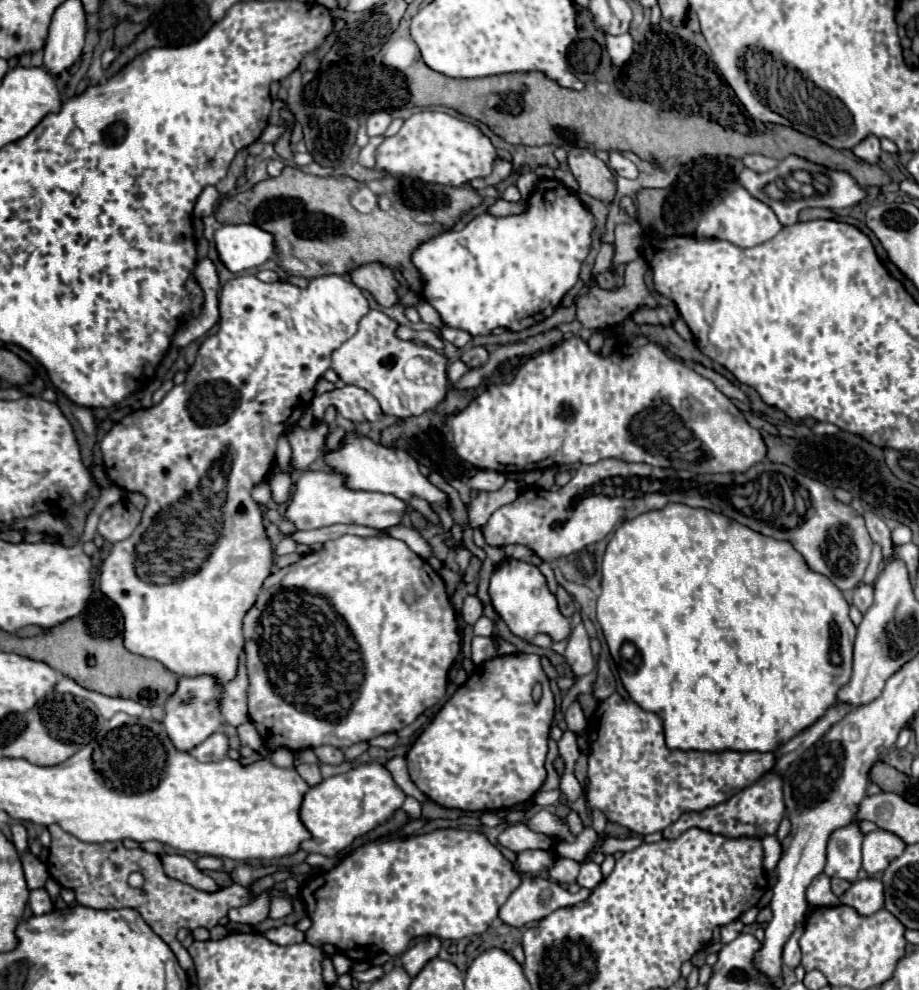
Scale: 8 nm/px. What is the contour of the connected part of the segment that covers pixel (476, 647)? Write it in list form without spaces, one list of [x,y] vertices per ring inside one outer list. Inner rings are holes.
[[[474,636],[472,640],[472,660],[476,666],[480,666],[482,662],[488,662],[496,656],[496,648],[494,648],[494,642],[492,638],[480,638],[480,636]]]

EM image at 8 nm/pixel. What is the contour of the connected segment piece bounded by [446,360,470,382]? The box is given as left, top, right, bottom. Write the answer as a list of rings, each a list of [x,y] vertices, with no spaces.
[[[458,360],[458,362],[454,362],[454,364],[450,364],[450,366],[448,366],[446,376],[448,376],[448,380],[450,380],[450,382],[458,382],[458,380],[460,380],[460,376],[462,376],[462,374],[466,374],[468,370],[470,370],[470,368]]]

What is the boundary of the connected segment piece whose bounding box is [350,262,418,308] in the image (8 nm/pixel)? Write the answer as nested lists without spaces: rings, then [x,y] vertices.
[[[372,262],[372,264],[362,264],[356,270],[350,272],[350,280],[360,288],[368,290],[376,302],[384,308],[394,306],[394,304],[406,304],[406,306],[416,306],[418,298],[414,292],[408,292],[404,298],[396,296],[398,282],[392,274],[392,270],[384,264]]]

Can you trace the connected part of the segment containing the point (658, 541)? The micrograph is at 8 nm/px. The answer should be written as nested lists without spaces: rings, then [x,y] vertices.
[[[668,504],[662,510],[640,514],[626,520],[612,536],[602,562],[602,594],[596,604],[598,624],[602,626],[618,676],[630,698],[646,712],[654,712],[664,722],[666,746],[672,750],[700,752],[774,752],[784,740],[804,732],[836,702],[836,692],[848,684],[852,676],[852,646],[856,626],[848,616],[844,594],[822,574],[814,572],[800,552],[784,540],[760,536],[726,516],[704,508],[688,508],[684,504]]]

